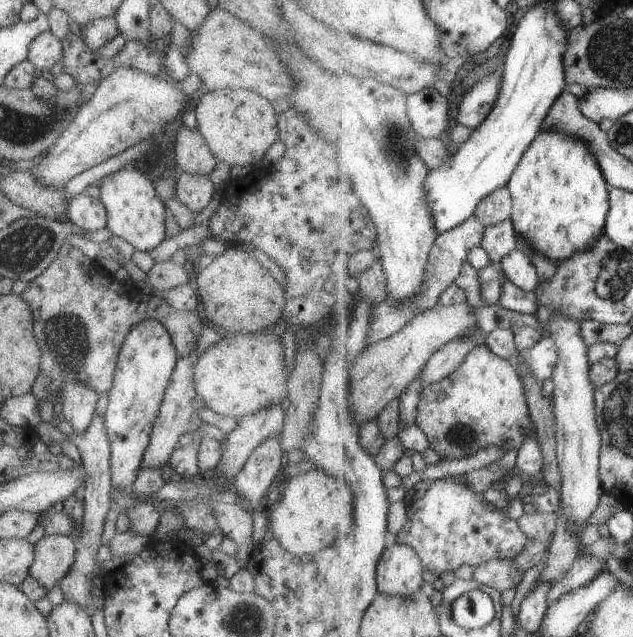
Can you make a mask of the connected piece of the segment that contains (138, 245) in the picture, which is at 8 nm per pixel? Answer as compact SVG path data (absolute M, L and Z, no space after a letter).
M133 163L125 165L108 175L103 176L97 183L99 200L106 210L106 228L113 236L122 238L133 246L133 250L149 253L165 236L165 205L157 198L153 183L145 172L140 172Z

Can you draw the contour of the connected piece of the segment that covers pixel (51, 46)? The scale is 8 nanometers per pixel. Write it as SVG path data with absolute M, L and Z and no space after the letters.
M51 31L38 34L29 42L28 55L29 61L39 73L46 74L47 70L61 61L62 48L61 42L51 34Z

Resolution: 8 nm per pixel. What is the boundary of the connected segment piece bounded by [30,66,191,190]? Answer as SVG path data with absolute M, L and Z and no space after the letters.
M119 66L96 85L89 100L80 106L67 128L49 145L39 164L30 172L41 186L61 190L76 174L97 166L149 136L162 134L183 108L187 109L190 97L181 92L180 82L163 73L151 76L128 66Z

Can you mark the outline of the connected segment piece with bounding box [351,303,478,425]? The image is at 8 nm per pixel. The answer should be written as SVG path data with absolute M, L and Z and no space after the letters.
M437 303L431 310L425 310L413 318L397 334L367 346L364 352L353 362L352 368L352 401L355 414L360 424L377 419L382 410L405 392L405 388L421 374L425 365L435 352L447 342L477 330L477 316L469 304L443 306Z

